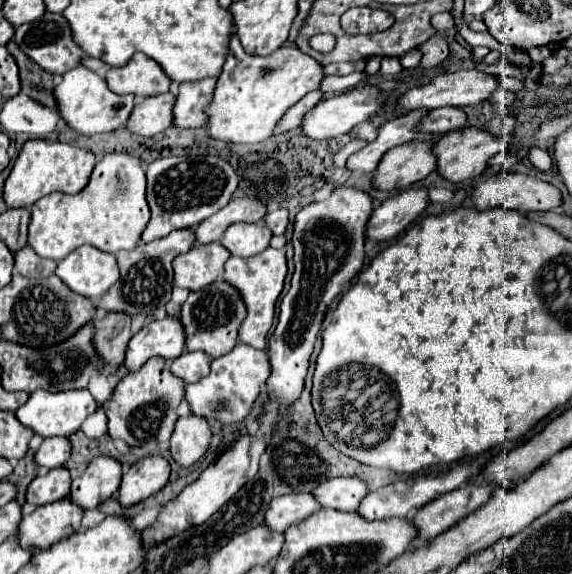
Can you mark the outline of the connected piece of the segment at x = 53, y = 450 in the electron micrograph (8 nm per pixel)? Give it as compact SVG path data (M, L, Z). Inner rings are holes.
M51 437L41 443L41 447L35 453L35 463L45 469L63 467L71 455L71 443L63 437Z

